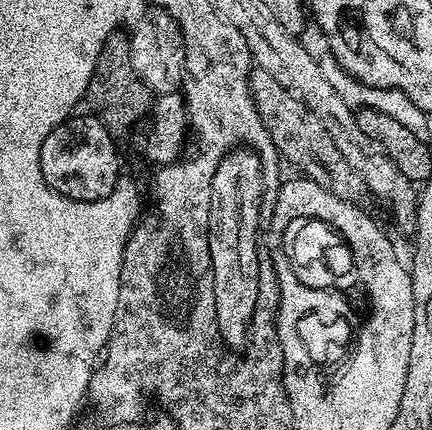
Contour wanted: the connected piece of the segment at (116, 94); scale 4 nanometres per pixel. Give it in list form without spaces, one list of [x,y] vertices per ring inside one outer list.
[[[123,31],[111,32],[98,54],[98,62],[94,66],[94,74],[88,83],[86,101],[93,113],[100,117],[109,130],[128,128],[135,125],[149,111],[154,96],[149,87],[136,76],[129,66],[97,66],[97,64],[128,64],[130,63],[129,37]]]

